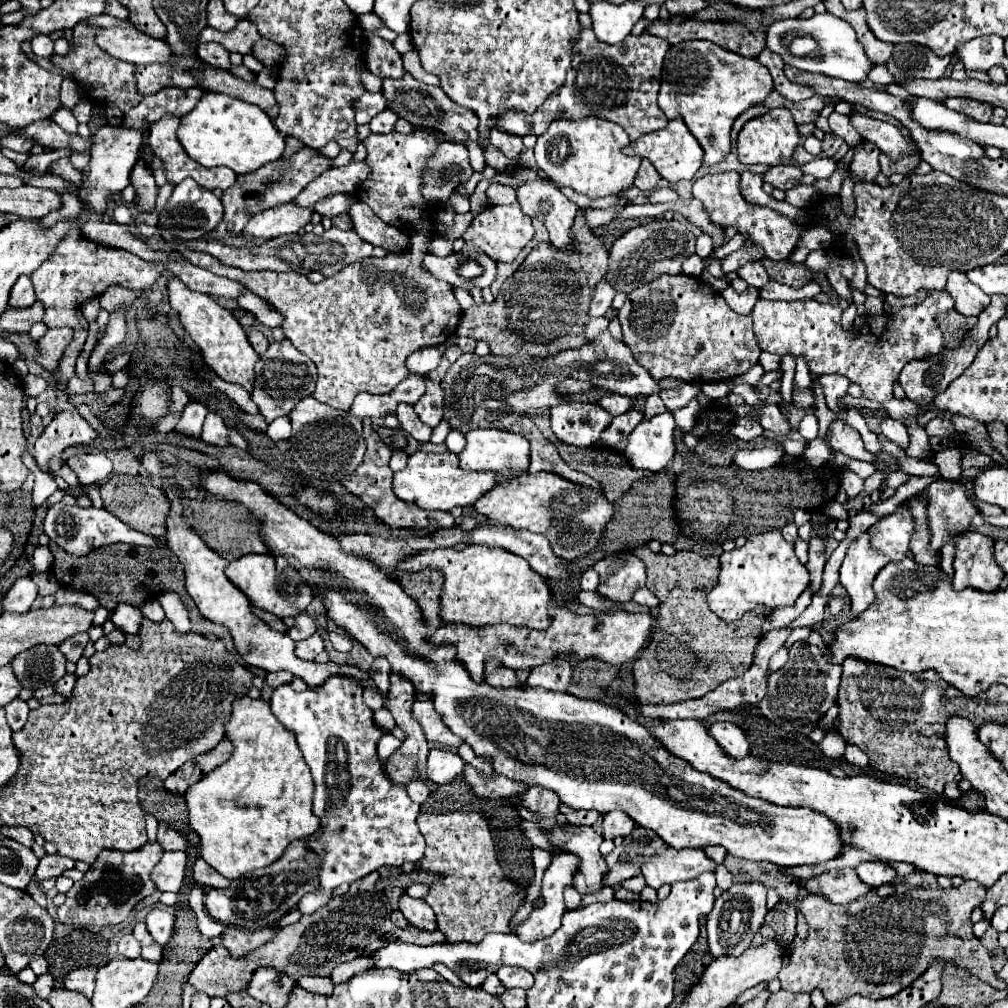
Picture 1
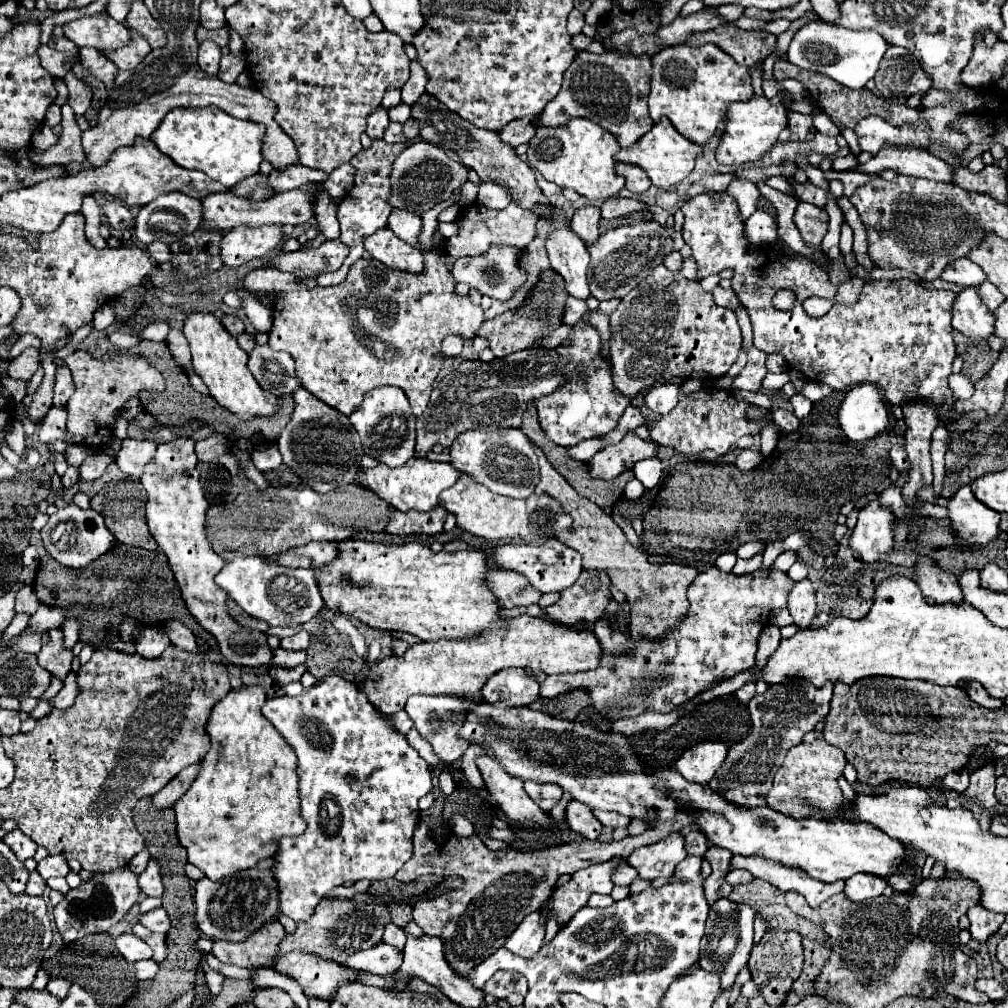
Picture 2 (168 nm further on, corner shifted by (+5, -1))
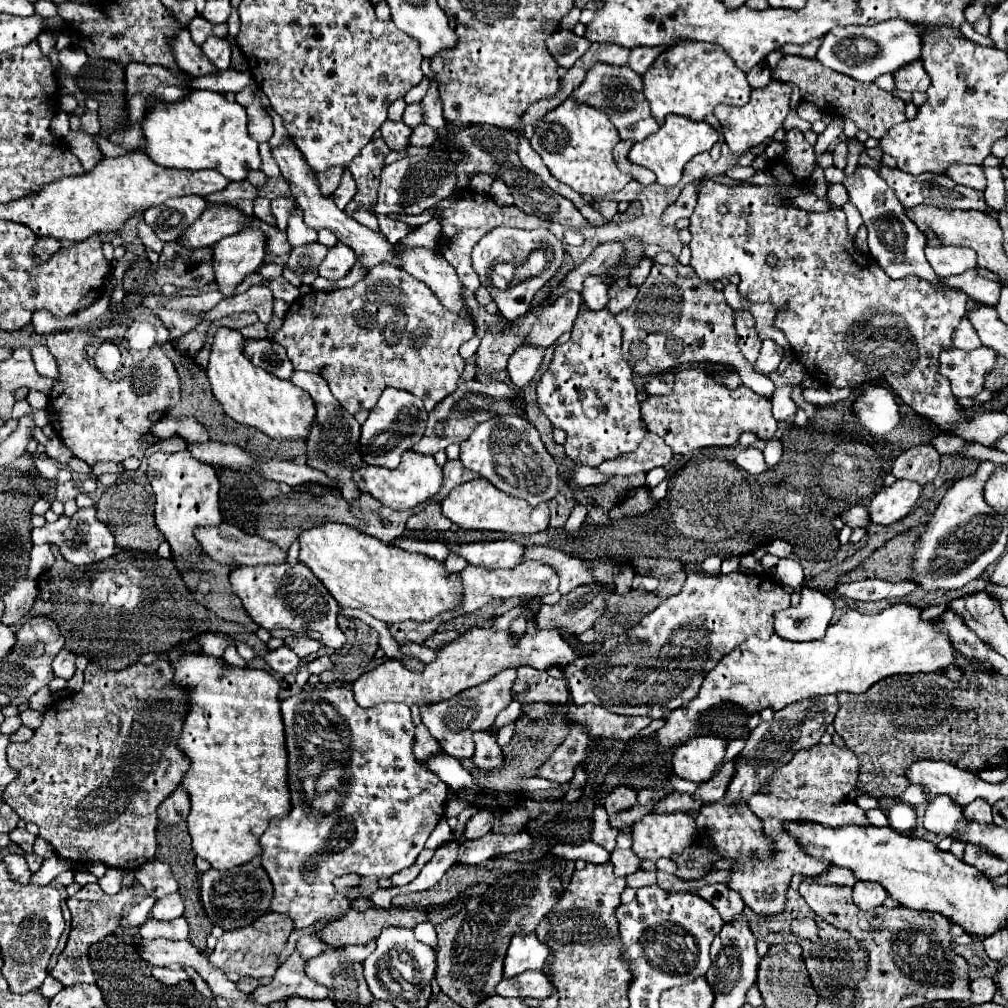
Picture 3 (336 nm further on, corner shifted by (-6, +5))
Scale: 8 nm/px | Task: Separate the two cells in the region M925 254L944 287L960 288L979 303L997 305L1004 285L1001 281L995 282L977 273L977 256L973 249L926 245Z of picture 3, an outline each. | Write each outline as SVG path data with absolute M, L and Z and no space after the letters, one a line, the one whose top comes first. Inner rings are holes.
M926 245L925 254L933 271L940 278L957 276L978 267L973 249L950 245Z
M971 269L957 276L940 278L940 282L944 287L960 288L968 297L978 300L979 303L996 306L1004 288L1003 283L984 278L977 272L976 269Z

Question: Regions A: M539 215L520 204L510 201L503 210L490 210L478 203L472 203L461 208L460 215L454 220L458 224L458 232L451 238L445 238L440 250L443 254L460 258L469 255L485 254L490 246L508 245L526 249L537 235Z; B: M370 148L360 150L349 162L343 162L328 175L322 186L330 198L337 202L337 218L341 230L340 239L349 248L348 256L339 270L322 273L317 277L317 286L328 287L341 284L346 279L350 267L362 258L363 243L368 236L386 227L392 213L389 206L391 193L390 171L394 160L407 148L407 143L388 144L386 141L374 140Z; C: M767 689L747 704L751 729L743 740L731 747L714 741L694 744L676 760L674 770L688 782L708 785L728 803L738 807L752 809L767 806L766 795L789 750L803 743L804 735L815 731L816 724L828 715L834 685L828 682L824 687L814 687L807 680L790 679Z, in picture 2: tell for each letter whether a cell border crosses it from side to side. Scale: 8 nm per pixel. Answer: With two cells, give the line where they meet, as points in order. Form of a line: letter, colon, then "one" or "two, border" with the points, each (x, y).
A: one
B: two, border (349, 160), (349, 163), (354, 168), (353, 185), (338, 202)
C: two, border (729, 747), (721, 766), (706, 784)

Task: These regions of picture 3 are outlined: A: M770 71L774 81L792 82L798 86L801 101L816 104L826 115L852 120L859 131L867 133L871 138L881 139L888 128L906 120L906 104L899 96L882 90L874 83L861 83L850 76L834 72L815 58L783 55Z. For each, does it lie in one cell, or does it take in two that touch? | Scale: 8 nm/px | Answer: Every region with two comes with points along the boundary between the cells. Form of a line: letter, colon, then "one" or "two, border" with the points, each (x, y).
A: one

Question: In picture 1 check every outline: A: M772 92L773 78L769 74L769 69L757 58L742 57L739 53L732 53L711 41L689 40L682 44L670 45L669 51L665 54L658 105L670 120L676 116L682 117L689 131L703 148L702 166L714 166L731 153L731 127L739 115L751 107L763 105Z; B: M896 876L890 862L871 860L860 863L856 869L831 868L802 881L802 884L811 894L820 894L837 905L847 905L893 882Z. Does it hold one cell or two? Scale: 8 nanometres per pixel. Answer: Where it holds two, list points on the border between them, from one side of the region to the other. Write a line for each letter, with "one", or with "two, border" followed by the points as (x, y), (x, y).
A: one
B: two, border (856, 869), (855, 872), (858, 878), (875, 888)

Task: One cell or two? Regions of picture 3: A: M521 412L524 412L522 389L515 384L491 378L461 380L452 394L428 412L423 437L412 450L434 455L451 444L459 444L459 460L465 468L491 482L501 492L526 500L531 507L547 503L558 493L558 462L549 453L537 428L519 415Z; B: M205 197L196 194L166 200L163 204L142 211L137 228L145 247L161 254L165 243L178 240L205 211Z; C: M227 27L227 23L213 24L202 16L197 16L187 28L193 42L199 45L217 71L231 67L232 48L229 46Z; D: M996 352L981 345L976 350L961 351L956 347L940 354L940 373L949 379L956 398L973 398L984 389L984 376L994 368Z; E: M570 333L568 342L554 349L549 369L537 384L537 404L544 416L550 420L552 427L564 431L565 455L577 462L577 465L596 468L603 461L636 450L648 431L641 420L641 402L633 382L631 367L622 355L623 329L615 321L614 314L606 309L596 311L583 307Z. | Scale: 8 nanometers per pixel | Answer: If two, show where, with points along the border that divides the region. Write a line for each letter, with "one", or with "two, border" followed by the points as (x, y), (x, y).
A: two, border (518, 415), (494, 415), (490, 419), (481, 422), (459, 444)
B: two, border (141, 219), (153, 231), (166, 242)
C: two, border (227, 38), (211, 35), (199, 46)
D: one
E: one

